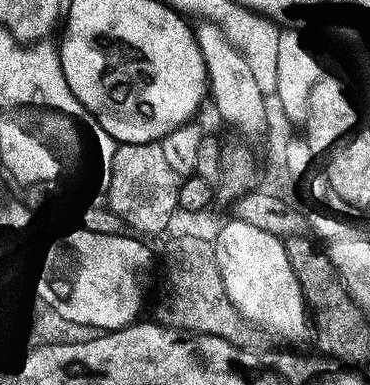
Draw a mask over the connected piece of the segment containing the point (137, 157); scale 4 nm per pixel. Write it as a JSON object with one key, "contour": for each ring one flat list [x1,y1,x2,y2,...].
{"contour":[[124,142,115,147,111,179,105,184,105,202,113,212,117,212,117,216,121,216,124,227,130,228,136,235,159,234,170,224,171,217,179,210,180,181,180,175,175,174,173,168,169,168,159,142]]}

